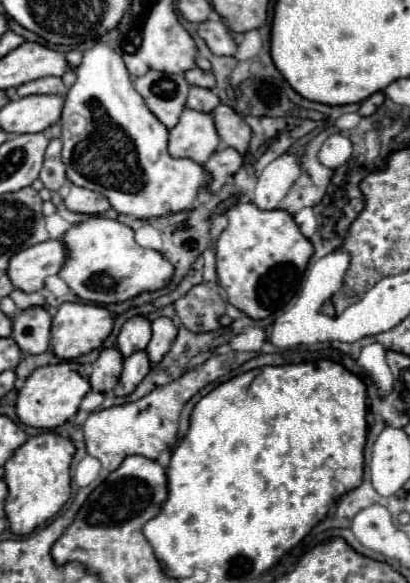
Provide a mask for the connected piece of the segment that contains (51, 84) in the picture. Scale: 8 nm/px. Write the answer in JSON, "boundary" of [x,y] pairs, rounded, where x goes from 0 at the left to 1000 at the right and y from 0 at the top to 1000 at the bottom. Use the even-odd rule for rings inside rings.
{"boundary":[[[141,130],[93,134],[93,137],[44,148],[44,165],[73,165],[73,161],[146,161],[146,165],[156,165],[161,158],[166,158],[166,148]]]}

